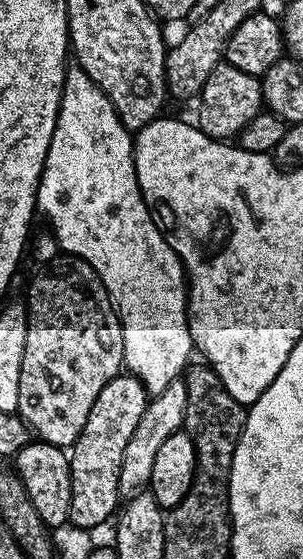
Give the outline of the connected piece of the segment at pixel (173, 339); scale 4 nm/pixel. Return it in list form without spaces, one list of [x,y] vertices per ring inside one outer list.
[[[78,66],[68,67],[63,78],[63,92],[59,96],[59,113],[55,119],[55,129],[53,130],[53,138],[49,142],[47,157],[43,163],[43,173],[39,179],[39,189],[35,195],[35,203],[38,215],[40,217],[43,215],[47,219],[48,225],[46,227],[55,237],[60,249],[64,253],[79,257],[89,266],[93,266],[93,270],[99,275],[103,285],[107,287],[107,293],[110,294],[118,311],[119,320],[123,323],[124,369],[130,375],[136,376],[145,386],[148,395],[151,396],[156,396],[165,390],[165,386],[169,386],[170,383],[180,379],[192,359],[192,357],[190,358],[191,352],[193,353],[191,335],[187,325],[187,277],[183,270],[183,263],[179,261],[179,256],[169,246],[166,238],[163,237],[161,229],[153,222],[151,212],[148,210],[145,198],[139,189],[137,174],[135,173],[135,146],[132,133],[121,122],[113,102],[109,102],[107,95],[93,82],[93,78],[89,78],[89,74],[85,74],[85,70]]]

